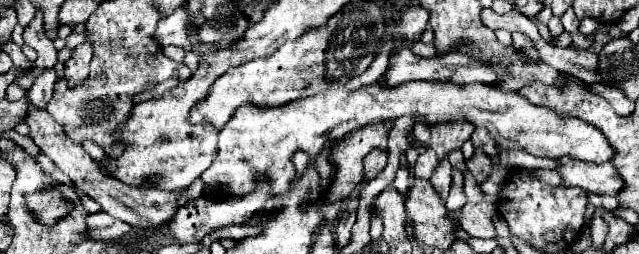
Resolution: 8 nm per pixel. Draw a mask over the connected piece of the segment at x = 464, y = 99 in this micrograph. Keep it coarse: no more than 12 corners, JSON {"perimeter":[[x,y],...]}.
{"perimeter":[[375,82],[241,106],[205,190],[271,194],[373,122],[469,122],[499,148],[607,162],[595,126],[481,82]]}

